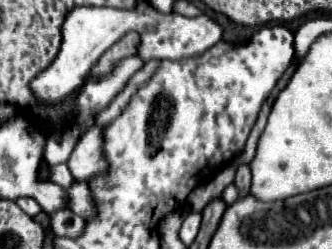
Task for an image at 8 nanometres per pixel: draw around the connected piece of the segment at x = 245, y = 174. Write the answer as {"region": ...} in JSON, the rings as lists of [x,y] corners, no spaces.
{"region":[[[239,166],[237,176],[235,176],[235,186],[239,190],[239,200],[243,200],[249,194],[249,184],[251,184],[251,172],[249,166]]]}

